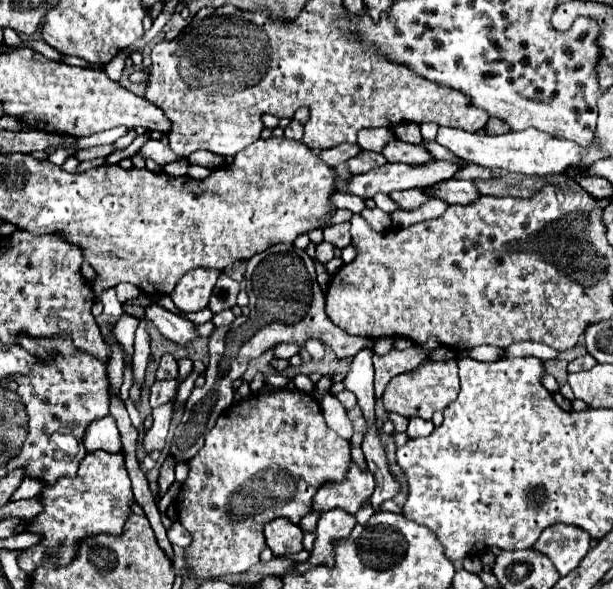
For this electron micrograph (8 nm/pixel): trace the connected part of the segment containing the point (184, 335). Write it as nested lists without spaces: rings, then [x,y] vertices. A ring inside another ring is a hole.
[[[149,304],[145,308],[145,318],[149,322],[153,322],[153,326],[167,338],[167,340],[173,340],[181,346],[185,346],[187,342],[195,340],[195,324],[189,322],[189,320],[183,320],[181,316],[165,310],[163,306],[159,304]]]

